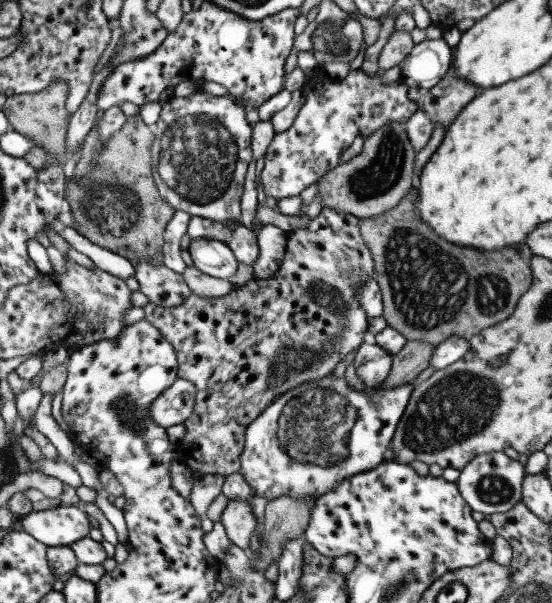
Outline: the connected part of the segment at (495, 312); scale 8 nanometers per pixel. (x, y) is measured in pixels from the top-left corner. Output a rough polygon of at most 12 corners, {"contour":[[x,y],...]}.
{"contour":[[412,187],[359,218],[388,327],[434,346],[507,320],[526,243],[455,248]]}

